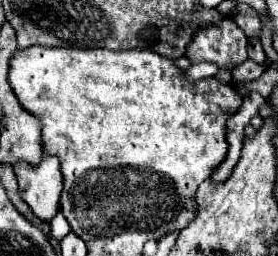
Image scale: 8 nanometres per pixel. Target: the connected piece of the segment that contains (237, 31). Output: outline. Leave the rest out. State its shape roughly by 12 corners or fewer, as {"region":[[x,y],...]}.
{"region":[[226,18],[190,40],[192,64],[232,70],[248,60],[248,38]]}

